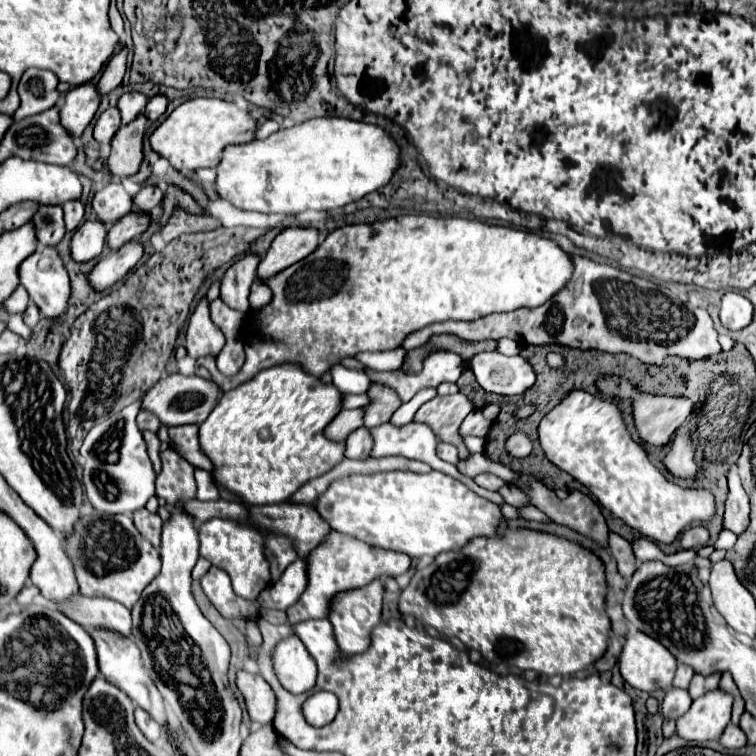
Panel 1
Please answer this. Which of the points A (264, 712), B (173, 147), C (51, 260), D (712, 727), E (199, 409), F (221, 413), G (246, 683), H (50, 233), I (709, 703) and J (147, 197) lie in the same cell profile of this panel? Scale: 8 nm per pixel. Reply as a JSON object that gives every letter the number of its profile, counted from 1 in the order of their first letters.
{"A":1,"B":2,"C":3,"D":4,"E":5,"F":6,"G":1,"H":7,"I":4,"J":8}

